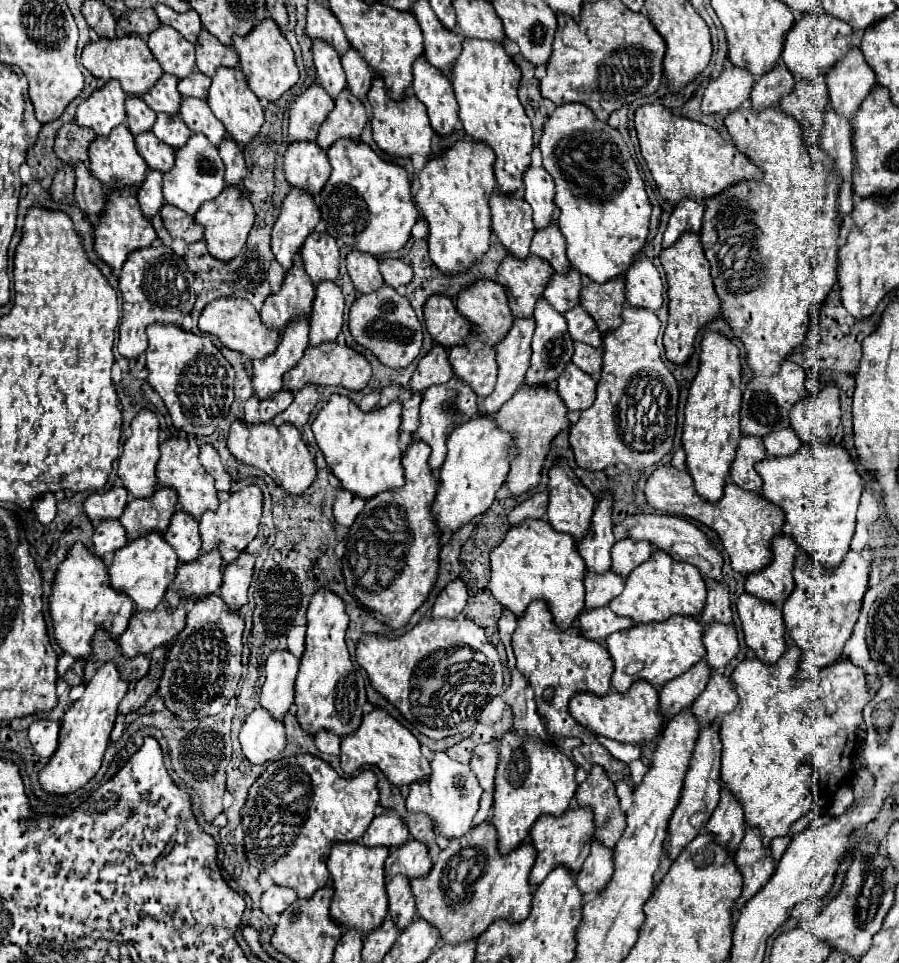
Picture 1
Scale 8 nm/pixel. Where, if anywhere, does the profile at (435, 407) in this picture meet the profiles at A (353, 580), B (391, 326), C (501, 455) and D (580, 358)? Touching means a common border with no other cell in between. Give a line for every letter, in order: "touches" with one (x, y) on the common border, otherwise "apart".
A: touches (428, 456)
B: apart
C: touches (448, 438)
D: apart

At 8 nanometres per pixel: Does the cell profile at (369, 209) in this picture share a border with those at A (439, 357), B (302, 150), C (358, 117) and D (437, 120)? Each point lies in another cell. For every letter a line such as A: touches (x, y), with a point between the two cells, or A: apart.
A: apart
B: touches (329, 173)
C: touches (341, 140)
D: apart

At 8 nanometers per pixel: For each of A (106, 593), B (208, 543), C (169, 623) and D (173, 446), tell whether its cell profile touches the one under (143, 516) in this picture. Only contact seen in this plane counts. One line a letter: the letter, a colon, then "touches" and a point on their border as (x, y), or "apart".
A: apart
B: apart
C: apart
D: touches (174, 491)

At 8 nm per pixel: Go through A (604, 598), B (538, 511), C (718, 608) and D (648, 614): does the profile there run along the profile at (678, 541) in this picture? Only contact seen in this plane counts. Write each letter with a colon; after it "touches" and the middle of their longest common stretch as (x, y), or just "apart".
A: apart
B: apart
C: touches (712, 579)
D: touches (682, 561)

